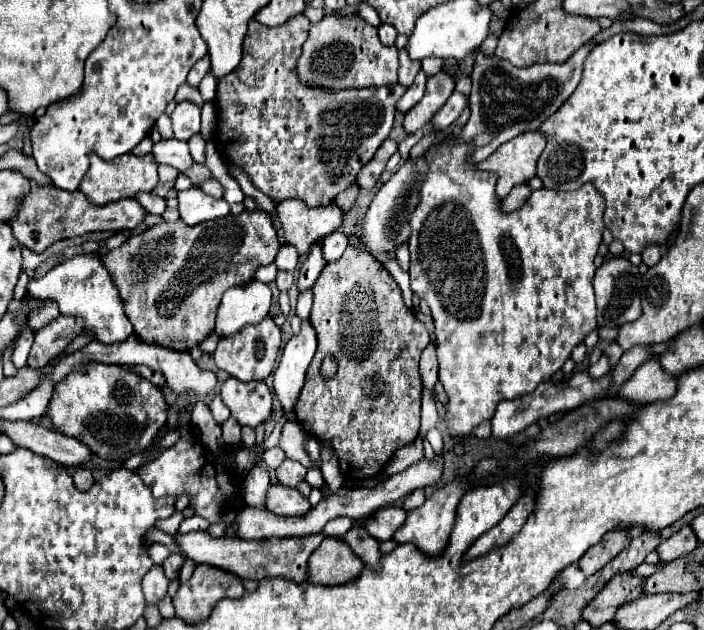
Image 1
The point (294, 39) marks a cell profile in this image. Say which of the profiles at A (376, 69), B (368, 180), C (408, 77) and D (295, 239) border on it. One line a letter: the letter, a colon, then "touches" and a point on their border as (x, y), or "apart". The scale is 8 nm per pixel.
A: touches (326, 89)
B: touches (370, 159)
C: touches (401, 84)
D: touches (306, 203)

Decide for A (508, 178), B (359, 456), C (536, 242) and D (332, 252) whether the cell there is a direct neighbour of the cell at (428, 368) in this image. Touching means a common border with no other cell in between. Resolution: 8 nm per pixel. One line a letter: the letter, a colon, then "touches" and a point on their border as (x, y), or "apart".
A: apart
B: touches (418, 365)
C: touches (437, 360)
D: apart

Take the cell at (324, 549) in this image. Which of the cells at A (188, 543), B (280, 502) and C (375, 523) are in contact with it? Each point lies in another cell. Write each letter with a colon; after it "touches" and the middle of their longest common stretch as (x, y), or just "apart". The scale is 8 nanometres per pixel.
A: touches (309, 557)
B: apart
C: apart

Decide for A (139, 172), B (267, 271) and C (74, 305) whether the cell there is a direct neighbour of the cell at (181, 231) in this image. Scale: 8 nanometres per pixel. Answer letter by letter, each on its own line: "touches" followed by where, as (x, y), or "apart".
A: apart
B: touches (259, 266)
C: touches (119, 293)

